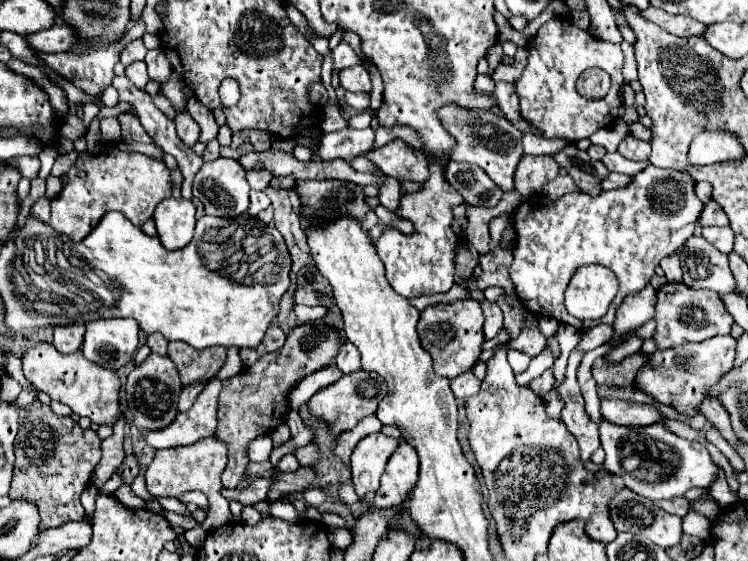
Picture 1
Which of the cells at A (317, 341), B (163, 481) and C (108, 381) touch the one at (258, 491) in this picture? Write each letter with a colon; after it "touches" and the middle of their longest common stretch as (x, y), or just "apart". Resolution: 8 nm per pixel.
A: touches (229, 487)
B: touches (222, 495)
C: apart

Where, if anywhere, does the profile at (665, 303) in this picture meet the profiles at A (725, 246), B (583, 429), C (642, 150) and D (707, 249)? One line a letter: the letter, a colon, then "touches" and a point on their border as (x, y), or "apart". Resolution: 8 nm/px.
A: apart
B: apart
C: apart
D: touches (701, 288)

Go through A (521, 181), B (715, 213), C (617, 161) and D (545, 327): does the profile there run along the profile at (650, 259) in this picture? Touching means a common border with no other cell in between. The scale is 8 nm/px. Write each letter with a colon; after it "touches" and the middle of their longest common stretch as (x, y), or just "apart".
A: touches (533, 195)
B: touches (701, 211)
C: touches (641, 170)
D: touches (550, 316)

